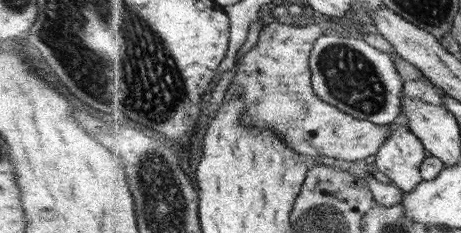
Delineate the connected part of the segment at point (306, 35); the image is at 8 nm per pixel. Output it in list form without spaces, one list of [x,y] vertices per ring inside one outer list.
[[[268,22],[259,42],[238,66],[227,96],[245,97],[249,107],[244,116],[246,126],[276,130],[291,148],[311,161],[316,156],[328,156],[347,162],[365,162],[365,158],[377,153],[386,141],[388,128],[354,118],[347,111],[319,98],[314,87],[314,70],[311,68],[311,55],[321,39],[319,34],[321,30],[317,26],[297,30],[289,24]]]

